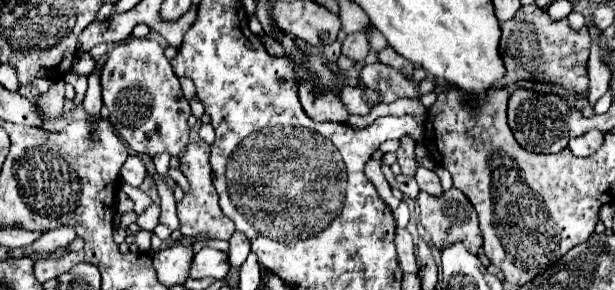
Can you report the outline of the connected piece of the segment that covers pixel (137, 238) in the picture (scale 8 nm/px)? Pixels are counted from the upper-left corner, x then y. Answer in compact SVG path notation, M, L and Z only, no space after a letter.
M138 230L138 232L132 232L126 242L128 244L136 244L142 252L150 252L150 238L152 238L152 232L148 230Z

